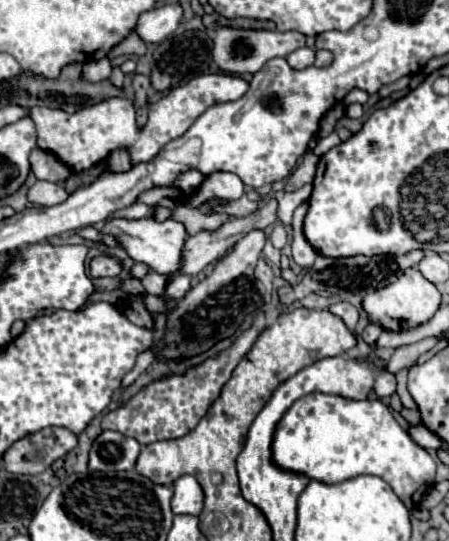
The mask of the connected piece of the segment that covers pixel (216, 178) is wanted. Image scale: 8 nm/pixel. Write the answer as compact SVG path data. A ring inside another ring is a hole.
M214 172L204 180L204 184L198 188L196 196L188 198L186 206L202 206L208 198L238 200L242 194L244 194L244 184L236 174Z

